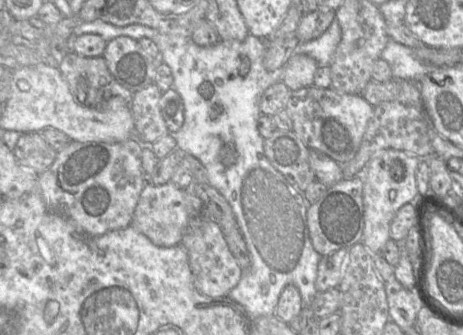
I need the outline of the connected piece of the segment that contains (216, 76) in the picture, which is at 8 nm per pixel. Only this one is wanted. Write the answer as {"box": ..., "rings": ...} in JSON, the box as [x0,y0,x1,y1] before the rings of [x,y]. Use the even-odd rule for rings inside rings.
{"box":[73,20,322,319],"rings":[[[102,20],[82,23],[81,25],[78,25],[74,28],[73,36],[80,36],[83,34],[98,34],[107,42],[119,36],[128,36],[135,40],[139,40],[141,38],[150,38],[156,43],[158,49],[160,50],[160,59],[170,67],[174,78],[173,88],[180,94],[184,103],[184,123],[177,132],[171,133],[176,140],[177,148],[197,158],[204,165],[207,170],[208,183],[212,187],[216,188],[230,204],[232,211],[235,215],[238,227],[244,237],[246,247],[250,253],[251,265],[248,270],[244,270],[244,273],[239,283],[229,292],[228,297],[233,301],[239,303],[245,309],[251,319],[255,319],[261,316],[275,316],[275,310],[282,291],[287,285],[294,285],[298,288],[300,292],[303,308],[310,307],[313,299],[318,293],[315,287],[315,281],[317,278],[318,263],[322,257],[314,249],[309,236],[307,211],[311,203],[305,198],[303,192],[299,191],[293,185],[291,185],[285,179],[285,177],[271,165],[264,153],[264,138],[260,135],[258,131],[258,119],[261,116],[259,108],[260,98],[263,92],[269,86],[274,83],[281,82],[284,76],[284,67],[280,67],[273,71],[269,71],[264,67],[263,59],[267,50],[266,39],[262,39],[260,37],[248,34],[248,36],[243,41],[220,40],[215,45],[204,47],[196,44],[192,38],[180,35],[161,33],[157,29],[148,27],[146,25],[132,24],[128,26],[115,26]],[[247,60],[249,60],[250,62],[250,69],[246,75],[241,76],[241,64],[243,61]]]}

